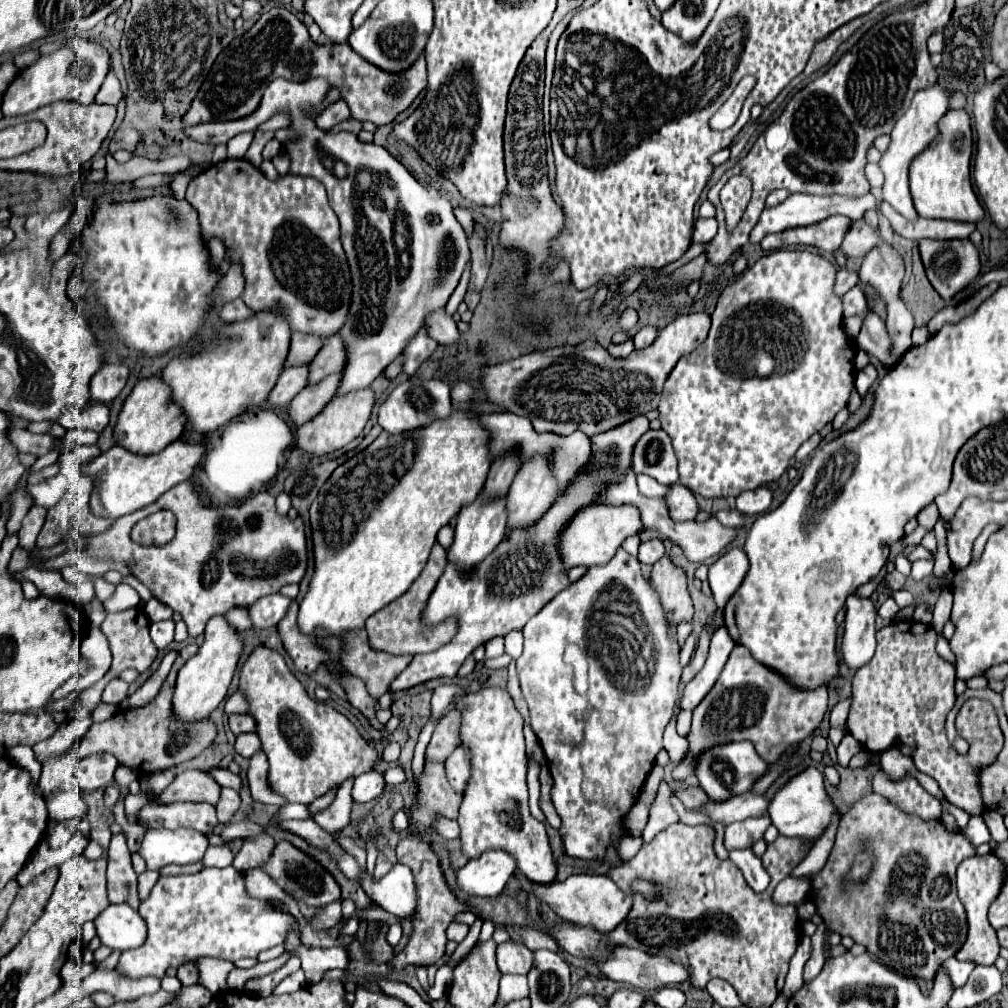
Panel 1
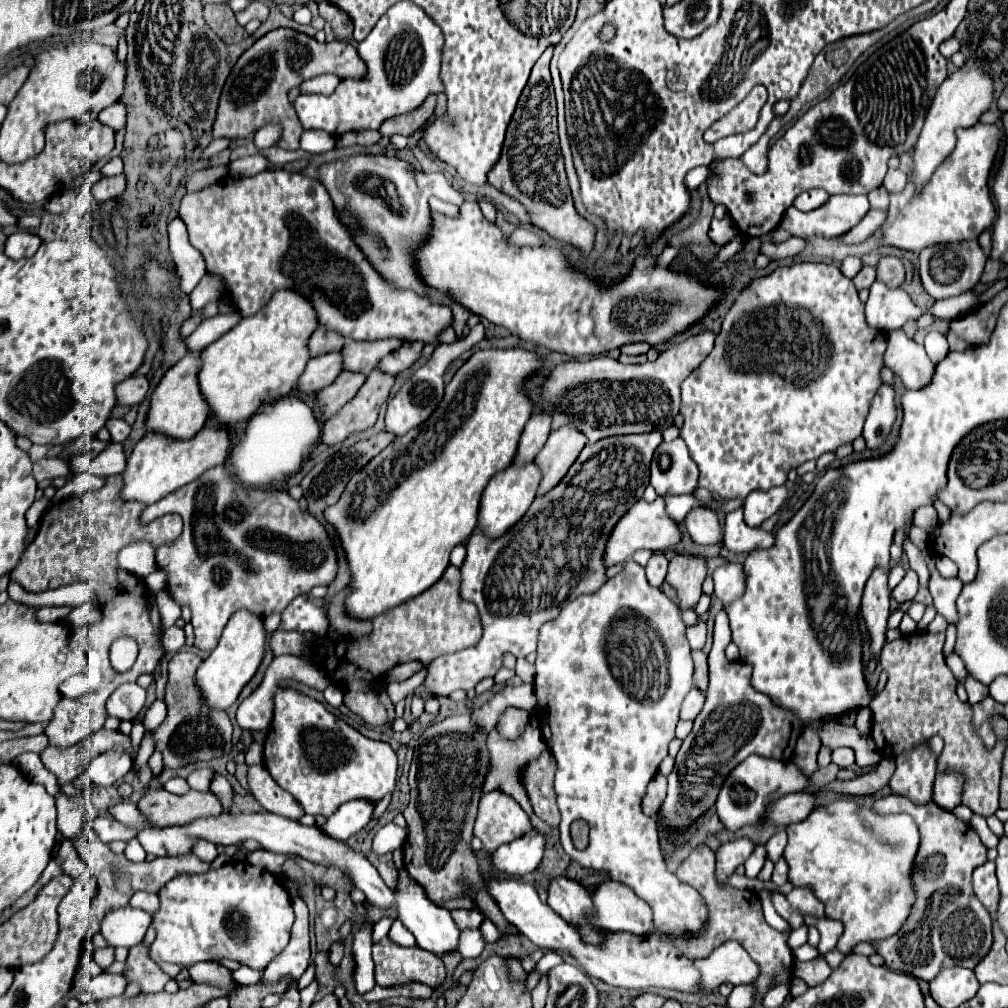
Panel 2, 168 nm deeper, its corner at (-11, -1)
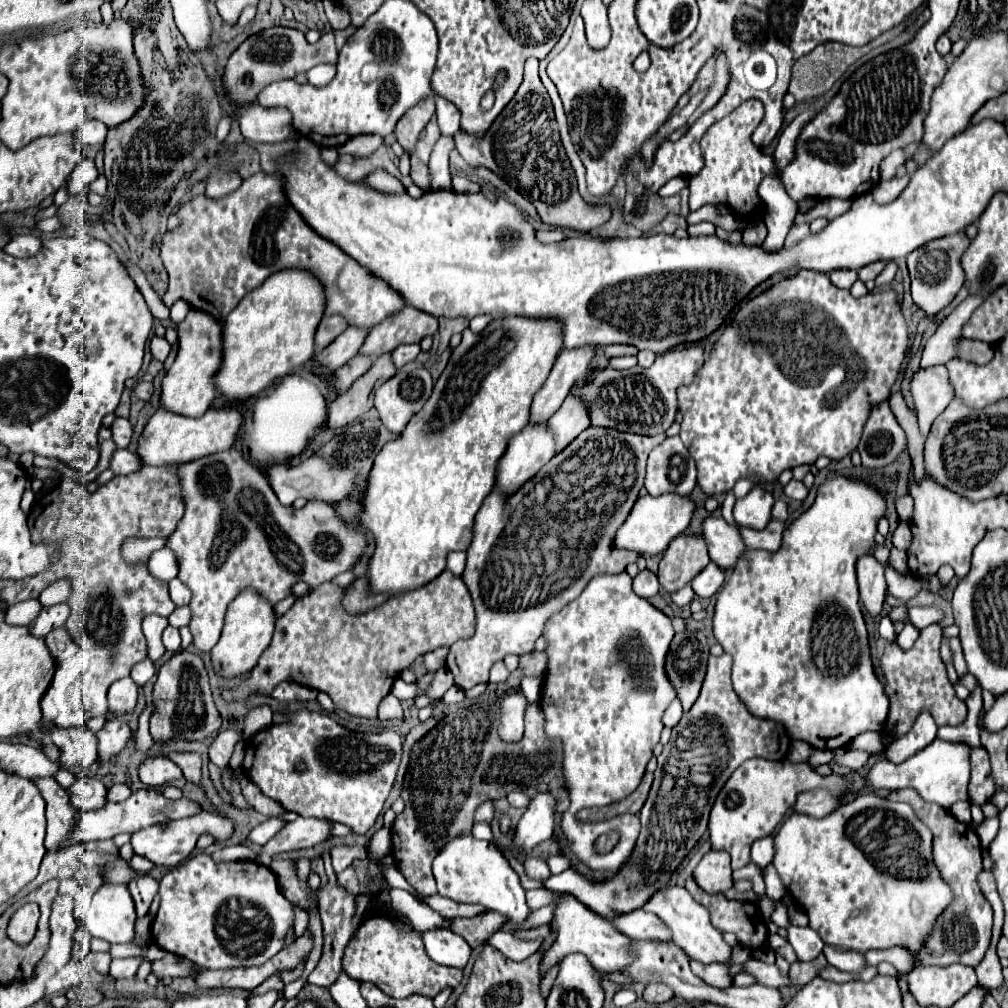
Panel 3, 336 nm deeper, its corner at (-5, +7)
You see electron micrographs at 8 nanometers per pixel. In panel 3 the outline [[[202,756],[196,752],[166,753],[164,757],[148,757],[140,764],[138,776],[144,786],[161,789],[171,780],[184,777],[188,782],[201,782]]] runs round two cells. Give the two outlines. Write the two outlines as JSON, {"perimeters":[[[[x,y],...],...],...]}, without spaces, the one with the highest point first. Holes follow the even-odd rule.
{"perimeters":[[[[169,752],[165,755],[166,758],[173,760],[175,764],[179,765],[183,771],[183,777],[188,782],[198,784],[201,782],[201,763],[202,756],[196,752]]],[[[165,756],[148,757],[140,764],[138,776],[144,786],[161,789],[164,785],[168,785],[171,780],[182,778],[183,771],[170,758]]]]}

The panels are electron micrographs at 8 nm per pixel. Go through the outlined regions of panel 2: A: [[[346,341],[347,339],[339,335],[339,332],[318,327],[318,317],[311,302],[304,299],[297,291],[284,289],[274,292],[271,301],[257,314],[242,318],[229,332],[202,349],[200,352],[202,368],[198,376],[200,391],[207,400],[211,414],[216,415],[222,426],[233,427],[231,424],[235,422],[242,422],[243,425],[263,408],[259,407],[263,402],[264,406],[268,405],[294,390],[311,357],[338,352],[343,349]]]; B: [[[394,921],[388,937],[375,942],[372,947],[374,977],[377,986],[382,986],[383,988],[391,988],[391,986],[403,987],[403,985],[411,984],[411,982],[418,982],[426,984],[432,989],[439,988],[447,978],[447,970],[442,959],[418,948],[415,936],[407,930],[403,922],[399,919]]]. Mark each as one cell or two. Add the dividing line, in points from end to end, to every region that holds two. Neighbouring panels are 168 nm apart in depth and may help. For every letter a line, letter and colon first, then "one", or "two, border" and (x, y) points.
A: two, border (317, 326), (307, 341), (307, 347), (312, 356)
B: two, border (388, 937), (400, 945), (415, 946)

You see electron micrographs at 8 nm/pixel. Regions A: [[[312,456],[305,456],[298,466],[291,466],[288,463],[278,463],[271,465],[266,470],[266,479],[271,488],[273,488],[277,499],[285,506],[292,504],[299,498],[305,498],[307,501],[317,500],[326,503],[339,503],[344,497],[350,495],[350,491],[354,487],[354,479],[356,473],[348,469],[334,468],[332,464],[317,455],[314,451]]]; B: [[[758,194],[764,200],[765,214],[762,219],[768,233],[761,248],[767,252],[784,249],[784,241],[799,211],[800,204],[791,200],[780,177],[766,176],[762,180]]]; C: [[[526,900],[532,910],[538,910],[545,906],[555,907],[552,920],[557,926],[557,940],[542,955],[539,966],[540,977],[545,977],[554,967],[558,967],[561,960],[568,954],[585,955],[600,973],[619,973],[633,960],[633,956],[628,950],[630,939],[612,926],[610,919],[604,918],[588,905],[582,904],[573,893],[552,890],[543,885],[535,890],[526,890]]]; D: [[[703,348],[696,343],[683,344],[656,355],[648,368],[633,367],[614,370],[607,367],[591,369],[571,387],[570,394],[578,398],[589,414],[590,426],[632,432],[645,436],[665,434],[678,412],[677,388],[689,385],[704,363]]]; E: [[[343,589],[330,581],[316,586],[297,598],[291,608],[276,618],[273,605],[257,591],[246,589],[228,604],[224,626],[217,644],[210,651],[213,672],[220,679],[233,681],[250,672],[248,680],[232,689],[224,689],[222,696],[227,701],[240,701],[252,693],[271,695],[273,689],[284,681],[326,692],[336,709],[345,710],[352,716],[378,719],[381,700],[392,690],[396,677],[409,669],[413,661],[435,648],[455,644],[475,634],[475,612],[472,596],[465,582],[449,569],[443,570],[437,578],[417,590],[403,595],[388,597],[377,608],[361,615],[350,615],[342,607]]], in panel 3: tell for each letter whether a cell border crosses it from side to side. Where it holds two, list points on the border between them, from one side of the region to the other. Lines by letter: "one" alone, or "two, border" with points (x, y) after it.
A: one
B: one
C: one
D: one
E: two, border (276, 618), (272, 638), (250, 671)

